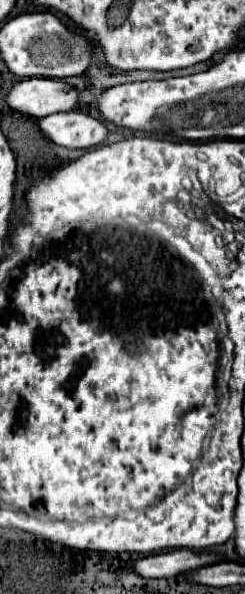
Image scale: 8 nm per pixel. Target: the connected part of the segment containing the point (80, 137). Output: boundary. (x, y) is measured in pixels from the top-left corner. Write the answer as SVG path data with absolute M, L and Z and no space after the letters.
M76 111L42 117L38 119L38 125L42 133L48 135L56 145L70 149L90 149L100 145L108 135L108 129L102 121Z

